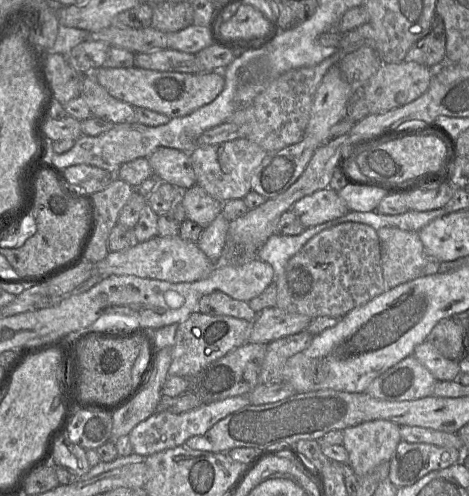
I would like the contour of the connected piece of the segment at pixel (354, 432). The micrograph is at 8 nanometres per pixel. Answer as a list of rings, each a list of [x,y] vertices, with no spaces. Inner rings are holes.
[[[387,420],[364,422],[348,427],[342,433],[348,464],[357,478],[390,461],[401,441],[400,426]]]

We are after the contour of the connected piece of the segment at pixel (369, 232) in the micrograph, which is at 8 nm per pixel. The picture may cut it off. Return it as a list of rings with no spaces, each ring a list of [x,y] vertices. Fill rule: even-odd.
[[[345,222],[321,231],[289,259],[282,273],[275,276],[275,283],[278,308],[312,319],[321,316],[342,318],[351,310],[366,304],[387,290],[382,274],[380,241],[376,230],[366,224]]]

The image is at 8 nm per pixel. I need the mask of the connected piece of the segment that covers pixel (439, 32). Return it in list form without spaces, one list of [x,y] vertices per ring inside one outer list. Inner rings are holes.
[[[436,14],[427,34],[412,45],[404,61],[436,69],[446,62],[446,33],[442,18]]]

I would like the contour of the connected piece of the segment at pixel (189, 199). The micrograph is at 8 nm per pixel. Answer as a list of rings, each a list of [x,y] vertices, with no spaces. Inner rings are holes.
[[[196,184],[183,191],[182,203],[186,212],[186,219],[195,222],[202,229],[207,228],[222,209],[220,201],[210,196]]]

